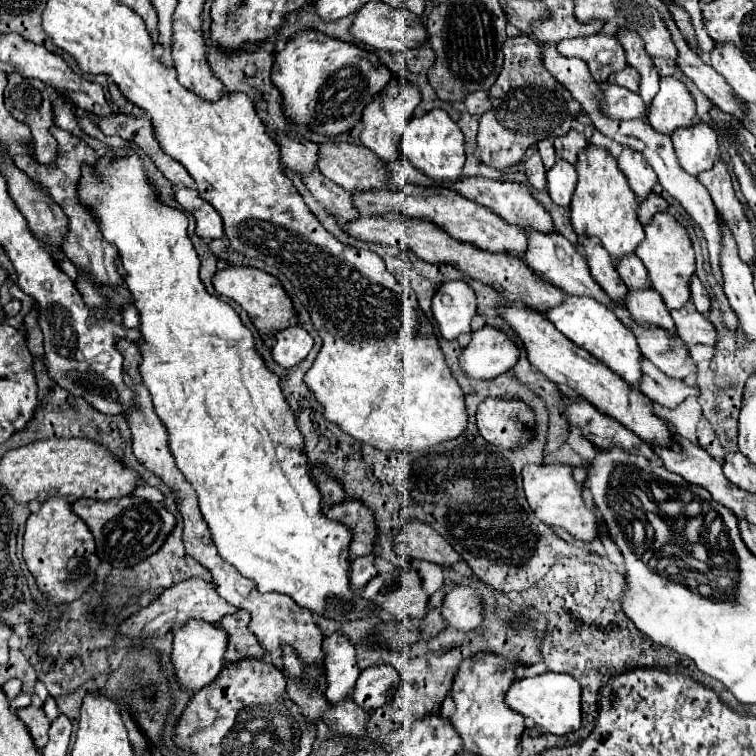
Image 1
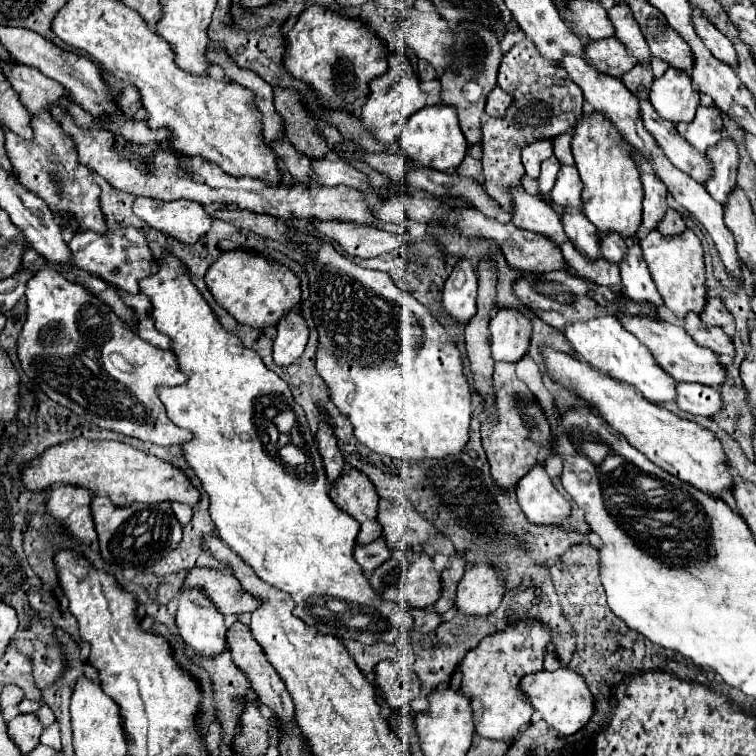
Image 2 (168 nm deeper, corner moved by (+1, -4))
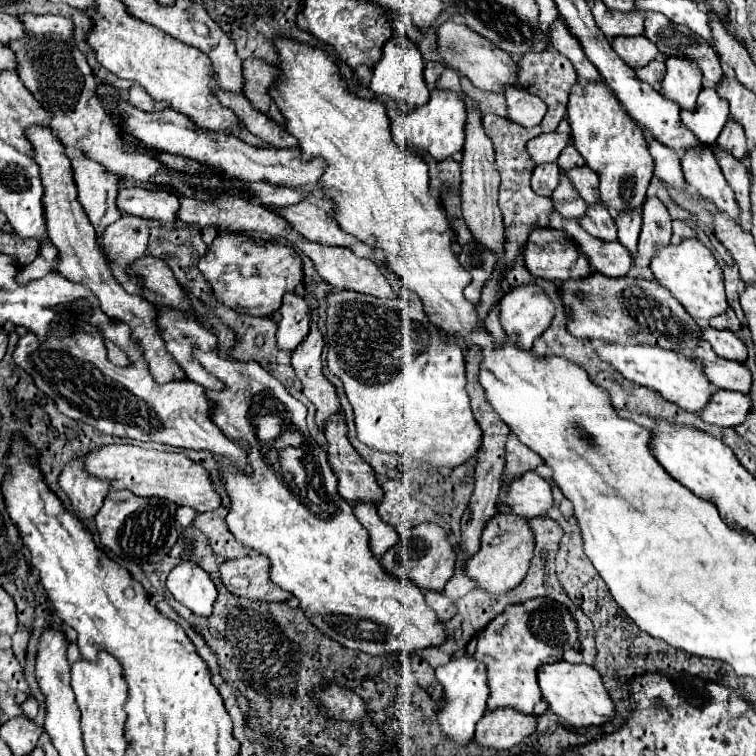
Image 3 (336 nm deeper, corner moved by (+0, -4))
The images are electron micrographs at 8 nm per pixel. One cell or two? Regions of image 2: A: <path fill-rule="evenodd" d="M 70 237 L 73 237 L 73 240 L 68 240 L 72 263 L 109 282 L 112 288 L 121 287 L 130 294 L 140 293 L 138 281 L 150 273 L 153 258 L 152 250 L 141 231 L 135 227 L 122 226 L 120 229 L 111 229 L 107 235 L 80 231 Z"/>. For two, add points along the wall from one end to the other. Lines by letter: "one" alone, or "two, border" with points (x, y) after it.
A: one

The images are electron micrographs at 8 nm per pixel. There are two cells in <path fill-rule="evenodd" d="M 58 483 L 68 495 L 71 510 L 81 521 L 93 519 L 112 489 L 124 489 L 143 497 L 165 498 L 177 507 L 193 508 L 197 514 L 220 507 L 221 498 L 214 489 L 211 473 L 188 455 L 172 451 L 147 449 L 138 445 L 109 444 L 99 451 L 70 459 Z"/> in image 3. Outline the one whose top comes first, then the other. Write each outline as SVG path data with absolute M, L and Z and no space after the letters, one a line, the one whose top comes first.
M109 444L84 457L87 472L95 478L113 482L115 489L128 490L143 497L165 498L176 503L177 507L193 508L197 514L220 507L221 498L214 489L210 471L183 453Z
M84 456L68 461L60 472L58 483L70 499L72 512L81 521L93 519L104 498L114 489L113 482L95 478L87 472Z

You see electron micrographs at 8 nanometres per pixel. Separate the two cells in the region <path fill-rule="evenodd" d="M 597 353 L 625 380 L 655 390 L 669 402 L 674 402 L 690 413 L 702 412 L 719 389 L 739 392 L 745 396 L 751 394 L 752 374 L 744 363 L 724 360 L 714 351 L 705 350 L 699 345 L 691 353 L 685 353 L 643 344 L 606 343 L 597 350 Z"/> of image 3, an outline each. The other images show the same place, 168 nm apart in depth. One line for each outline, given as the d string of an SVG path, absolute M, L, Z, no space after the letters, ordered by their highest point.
M606 343L597 350L597 353L602 360L609 362L625 380L655 390L669 402L674 402L690 413L702 412L706 404L710 403L714 393L719 392L719 389L706 377L703 362L693 357L692 352L685 353L643 344Z
M702 346L692 351L693 357L704 364L706 377L718 389L731 390L749 396L752 389L752 374L744 363L724 360L712 350L705 350Z

